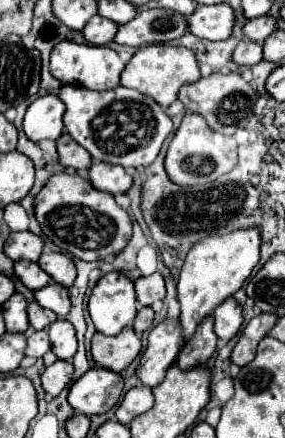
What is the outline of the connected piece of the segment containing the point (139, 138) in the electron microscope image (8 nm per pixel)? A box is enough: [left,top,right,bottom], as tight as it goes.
[59,85,173,169]

